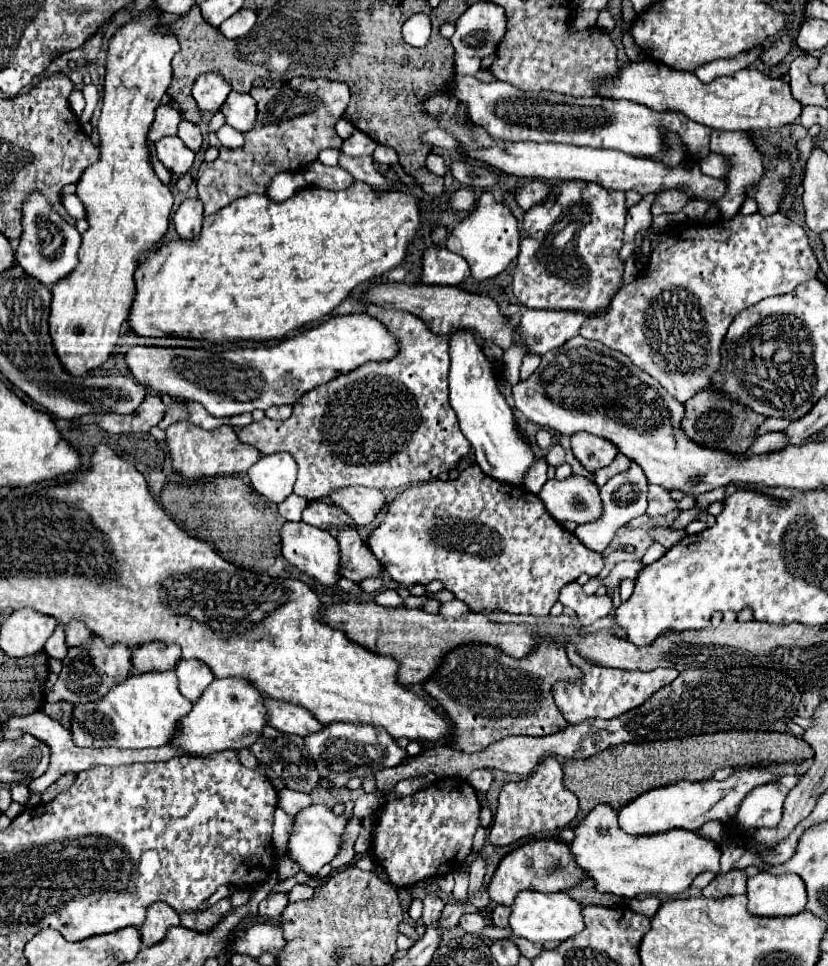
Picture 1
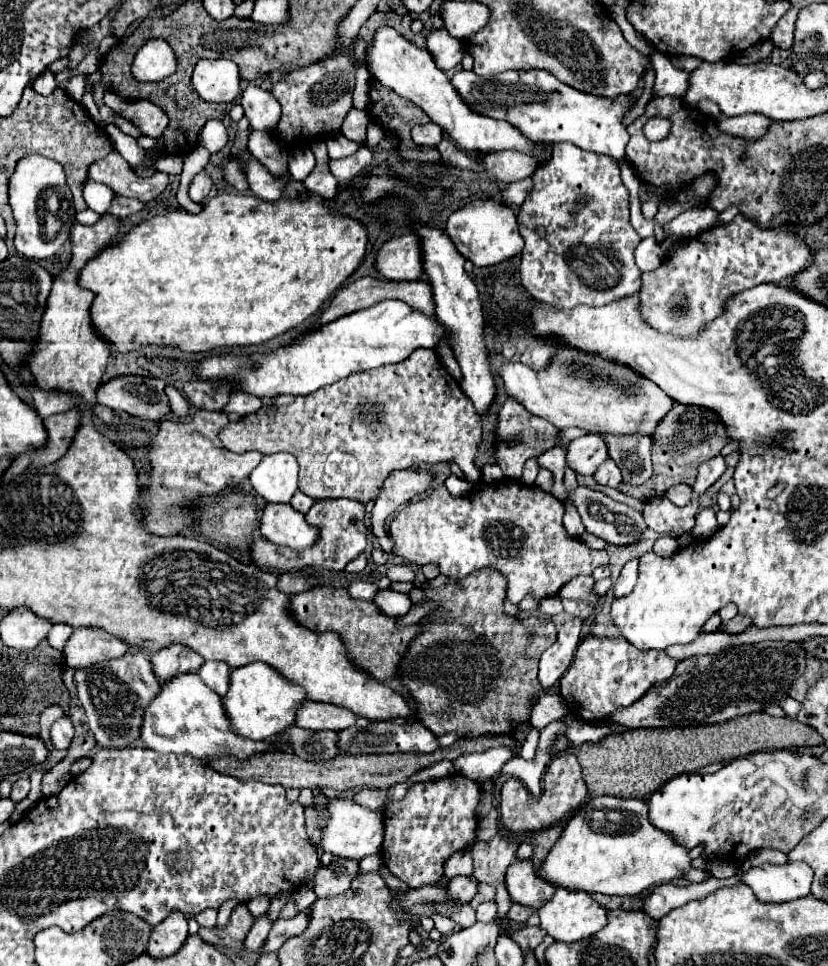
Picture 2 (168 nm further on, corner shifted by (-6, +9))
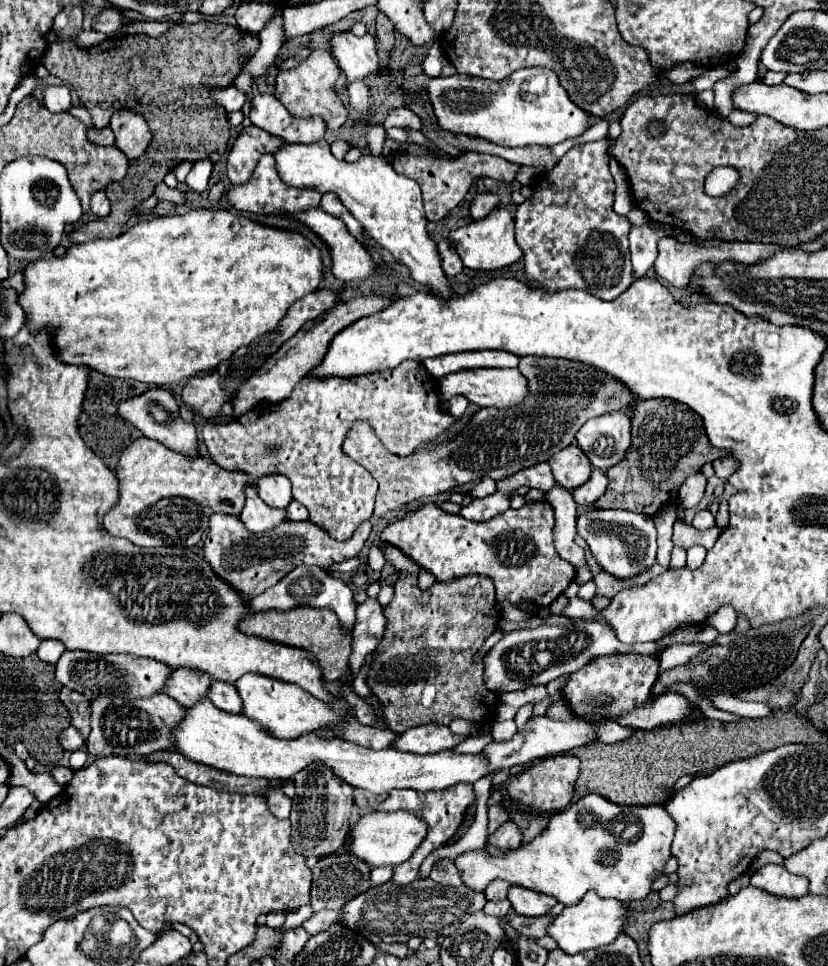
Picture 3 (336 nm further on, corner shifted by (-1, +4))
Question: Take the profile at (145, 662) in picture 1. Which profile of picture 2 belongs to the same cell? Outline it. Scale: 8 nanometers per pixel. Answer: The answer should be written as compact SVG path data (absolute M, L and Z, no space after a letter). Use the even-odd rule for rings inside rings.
M171 644L151 654L151 664L159 680L169 680L175 674L195 672L203 664L203 658L183 644Z

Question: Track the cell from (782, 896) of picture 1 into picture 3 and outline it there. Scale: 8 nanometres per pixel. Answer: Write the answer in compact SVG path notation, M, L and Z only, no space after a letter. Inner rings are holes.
M764 865L752 875L750 883L780 897L802 897L808 893L808 879L792 875L782 865Z

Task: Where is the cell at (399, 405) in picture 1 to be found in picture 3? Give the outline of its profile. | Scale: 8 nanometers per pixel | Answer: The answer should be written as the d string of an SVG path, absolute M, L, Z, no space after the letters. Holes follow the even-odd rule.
M406 361L406 363L400 363L396 369L390 369L390 371L374 371L374 373L370 373L370 375L360 375L360 377L326 379L326 381L322 381L322 383L310 383L310 379L302 379L302 381L298 383L298 387L294 387L292 395L290 395L288 399L284 399L282 403L274 403L274 405L272 405L272 403L270 403L270 405L256 405L254 409L250 409L248 413L244 413L244 415L232 419L230 423L216 423L216 425L206 423L204 429L202 429L202 435L204 435L204 443L206 443L206 447L208 447L208 453L210 453L212 461L218 463L218 467L222 467L222 469L226 469L226 471L242 471L242 473L250 475L252 481L258 481L262 475L286 475L286 477L290 479L290 483L292 483L292 495L294 495L294 499L296 499L298 503L302 503L302 505L308 509L310 521L312 521L314 525L322 527L330 537L334 537L334 539L338 539L338 541L346 541L346 539L352 537L354 529L356 529L362 521L366 521L366 519L372 517L374 495L376 495L376 491L378 491L376 479L374 479L362 465L358 465L356 461L352 461L350 457L346 457L346 455L342 453L342 449L340 449L340 443L344 441L346 433L350 431L350 427L354 425L356 419L366 419L366 421L374 427L374 431L376 431L376 435L380 437L380 441L384 443L384 447L386 447L390 453L394 453L394 455L410 455L410 453L414 453L418 447L432 443L438 435L442 435L442 433L456 421L452 415L446 415L446 413L440 411L438 381L426 373L426 369L422 367L422 363L418 363L418 361ZM270 445L274 445L276 451L268 453L266 447L270 447Z

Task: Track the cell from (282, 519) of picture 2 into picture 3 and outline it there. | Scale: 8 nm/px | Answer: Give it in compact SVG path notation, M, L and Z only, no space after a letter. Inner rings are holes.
M254 483L246 485L244 495L246 495L246 503L244 503L244 509L240 513L240 519L248 531L252 531L252 533L270 531L270 527L274 529L276 525L280 525L286 519L284 509L272 509L258 497Z

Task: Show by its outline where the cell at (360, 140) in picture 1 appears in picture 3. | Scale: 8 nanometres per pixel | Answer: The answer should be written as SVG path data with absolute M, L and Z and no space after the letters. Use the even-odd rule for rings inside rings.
M320 139L318 143L284 143L276 153L274 153L274 161L276 161L276 169L278 175L284 183L292 185L292 187L310 187L310 189L318 189L320 193L336 193L342 201L342 205L364 225L366 233L384 249L388 249L400 263L404 263L410 271L412 277L430 287L432 293L440 295L442 299L448 299L452 295L452 287L440 267L440 255L436 249L436 243L428 237L426 233L426 217L424 217L424 209L422 209L422 197L420 197L420 187L414 179L402 177L398 175L392 165L384 159L384 157L372 157L372 155L362 155L356 163L348 163L348 161L338 161L332 153L330 153L330 145L326 143L326 139Z

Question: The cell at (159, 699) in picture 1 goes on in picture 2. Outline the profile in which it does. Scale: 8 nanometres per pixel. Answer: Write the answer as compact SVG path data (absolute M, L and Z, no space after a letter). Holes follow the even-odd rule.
M195 672L177 674L175 678L161 684L159 694L149 702L145 710L145 720L141 724L139 742L145 748L151 748L161 754L189 752L195 758L227 754L227 756L237 756L243 760L243 758L249 758L261 752L271 752L277 748L267 742L251 742L247 738L233 734L229 730L229 722L225 718L221 698L215 692L211 692Z

